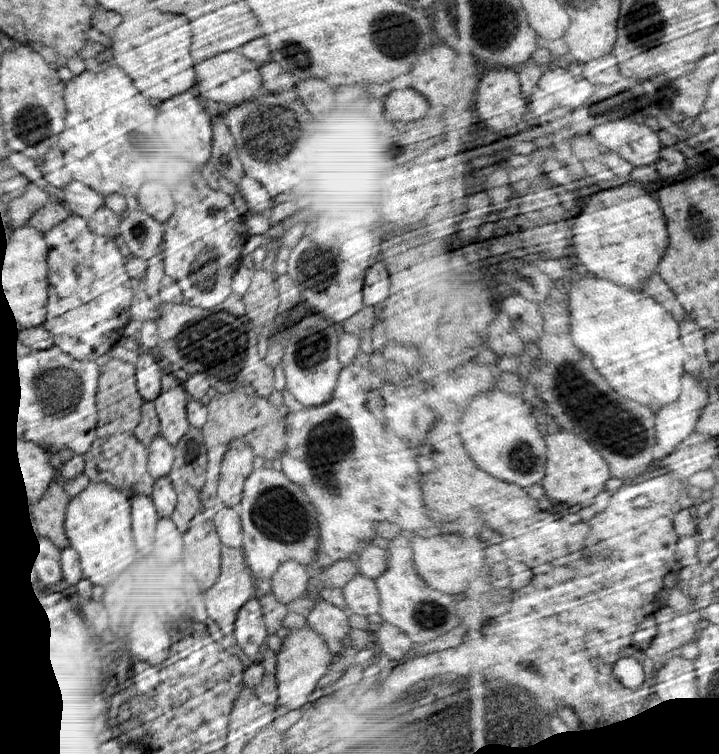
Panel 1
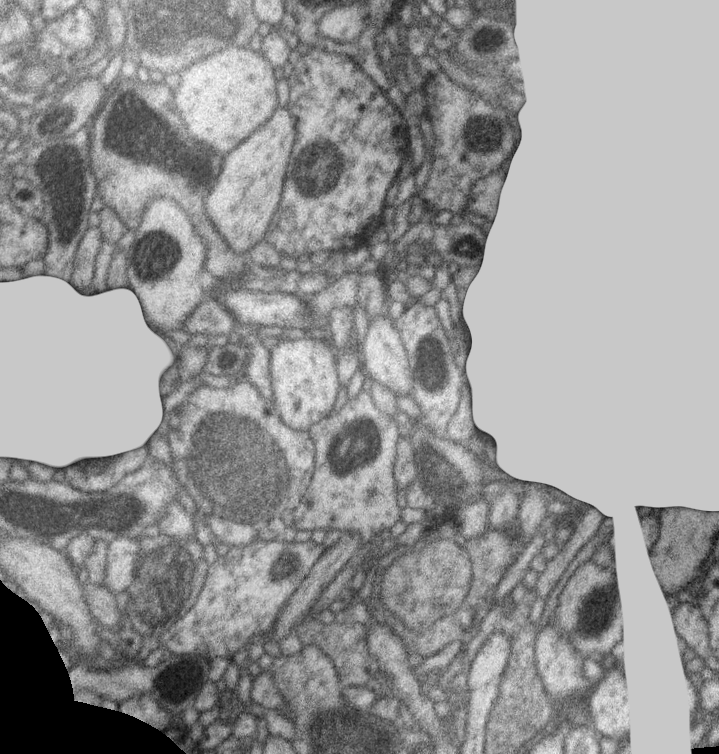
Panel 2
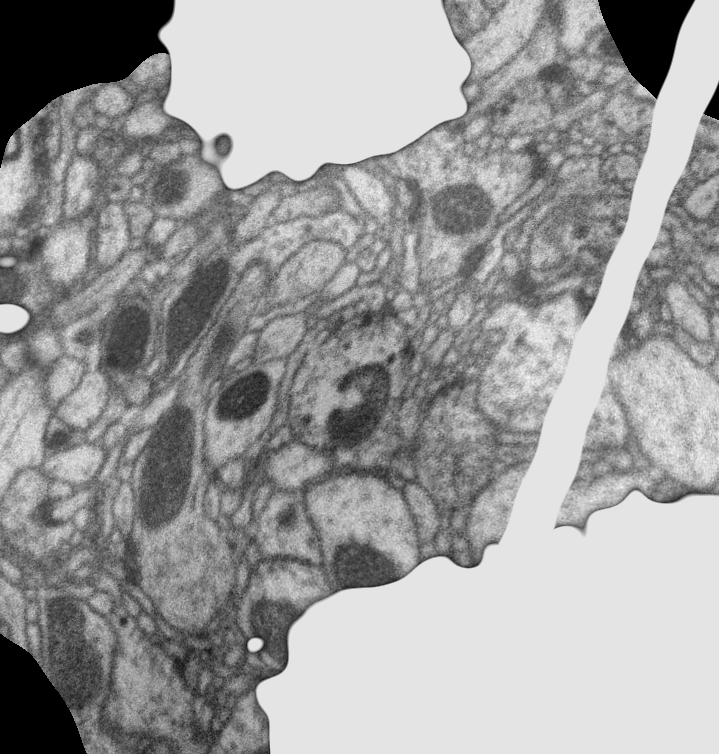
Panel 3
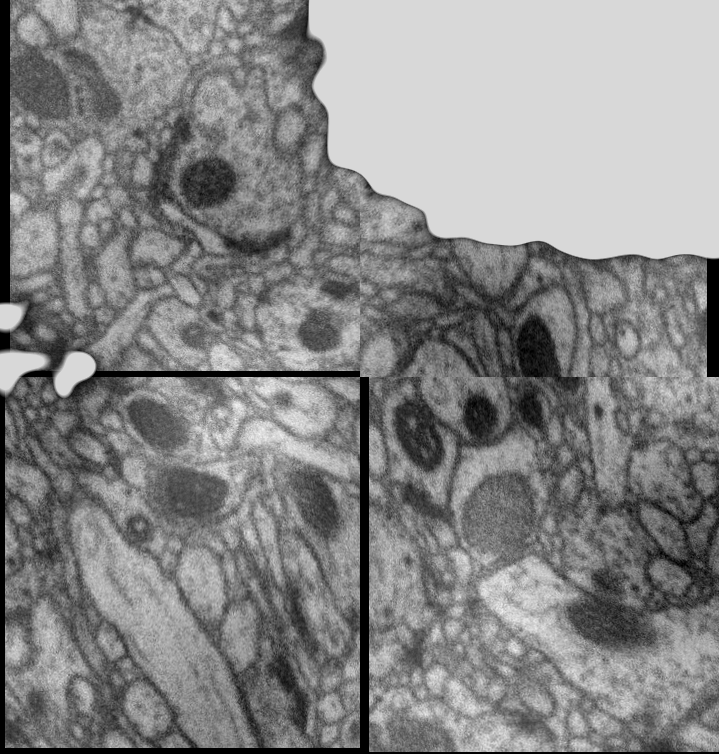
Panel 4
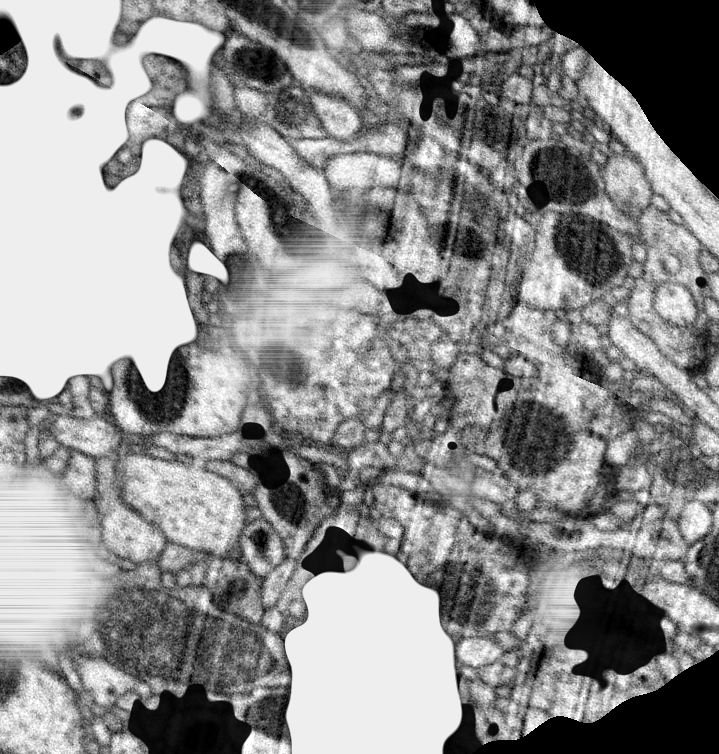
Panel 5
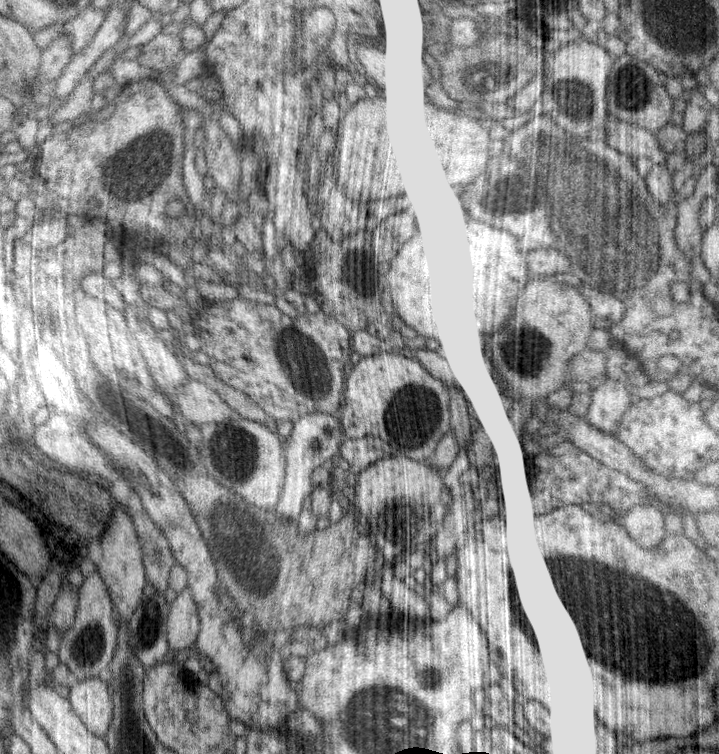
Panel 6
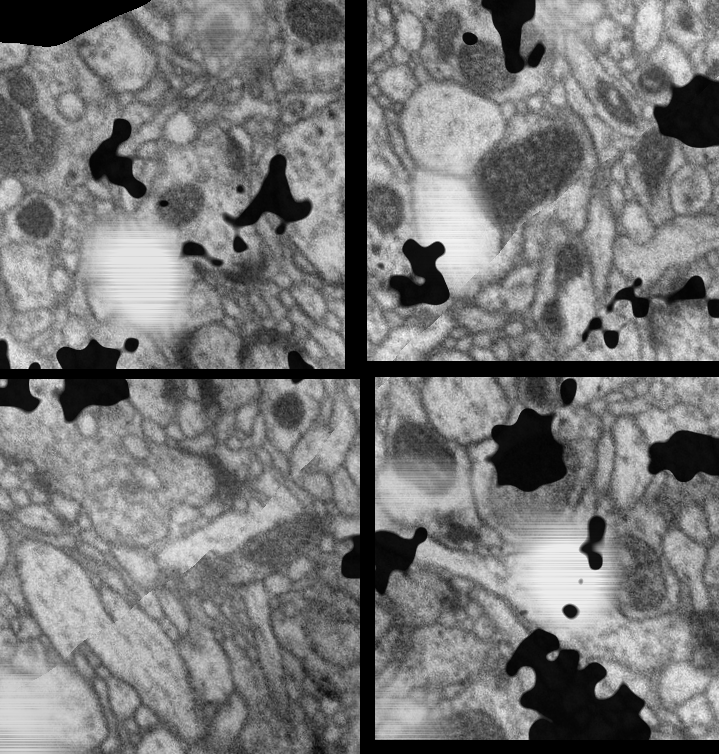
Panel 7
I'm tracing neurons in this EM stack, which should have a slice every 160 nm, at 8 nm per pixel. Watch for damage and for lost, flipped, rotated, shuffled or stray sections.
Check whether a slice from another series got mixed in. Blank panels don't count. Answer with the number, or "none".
1

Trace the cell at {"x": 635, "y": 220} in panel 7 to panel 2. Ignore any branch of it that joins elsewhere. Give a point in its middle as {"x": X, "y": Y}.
{"x": 83, "y": 275}

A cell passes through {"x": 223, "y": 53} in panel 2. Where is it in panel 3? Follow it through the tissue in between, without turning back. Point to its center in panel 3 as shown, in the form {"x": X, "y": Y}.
{"x": 681, "y": 417}

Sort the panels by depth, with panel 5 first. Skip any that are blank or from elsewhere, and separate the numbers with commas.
5, 6, 3, 4, 7, 2

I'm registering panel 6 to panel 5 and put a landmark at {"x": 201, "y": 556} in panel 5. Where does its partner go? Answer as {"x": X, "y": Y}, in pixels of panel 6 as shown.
{"x": 509, "y": 250}

